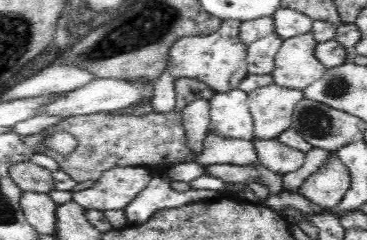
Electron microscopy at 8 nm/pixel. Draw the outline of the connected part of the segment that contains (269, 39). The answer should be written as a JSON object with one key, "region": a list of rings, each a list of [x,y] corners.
{"region":[[[273,32],[250,43],[246,57],[248,73],[269,75],[274,69],[275,55],[277,55],[283,40],[279,34]]]}

